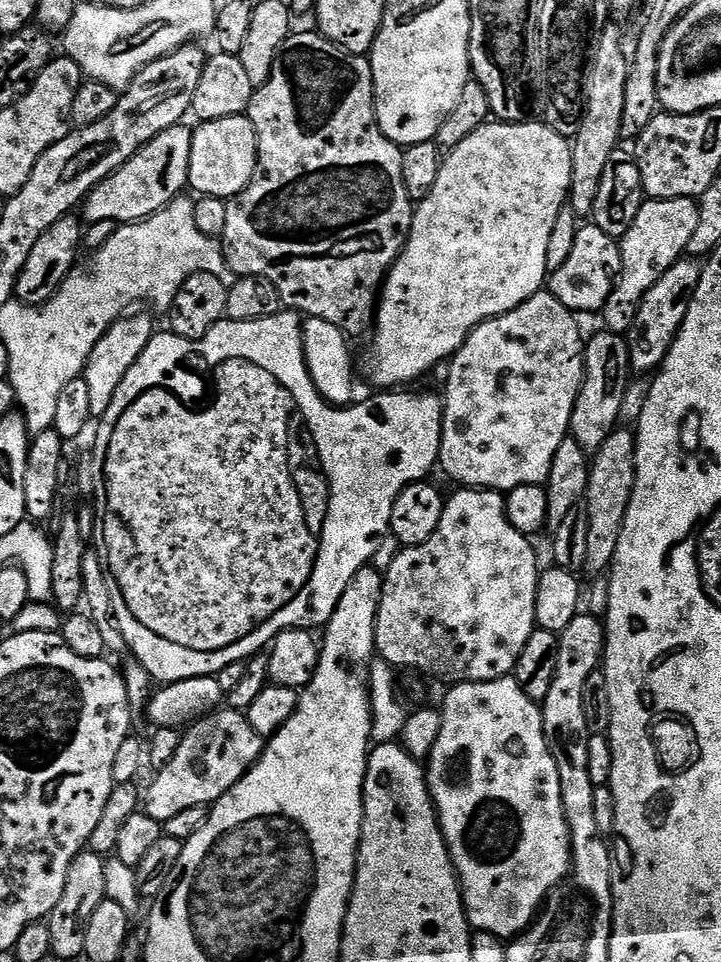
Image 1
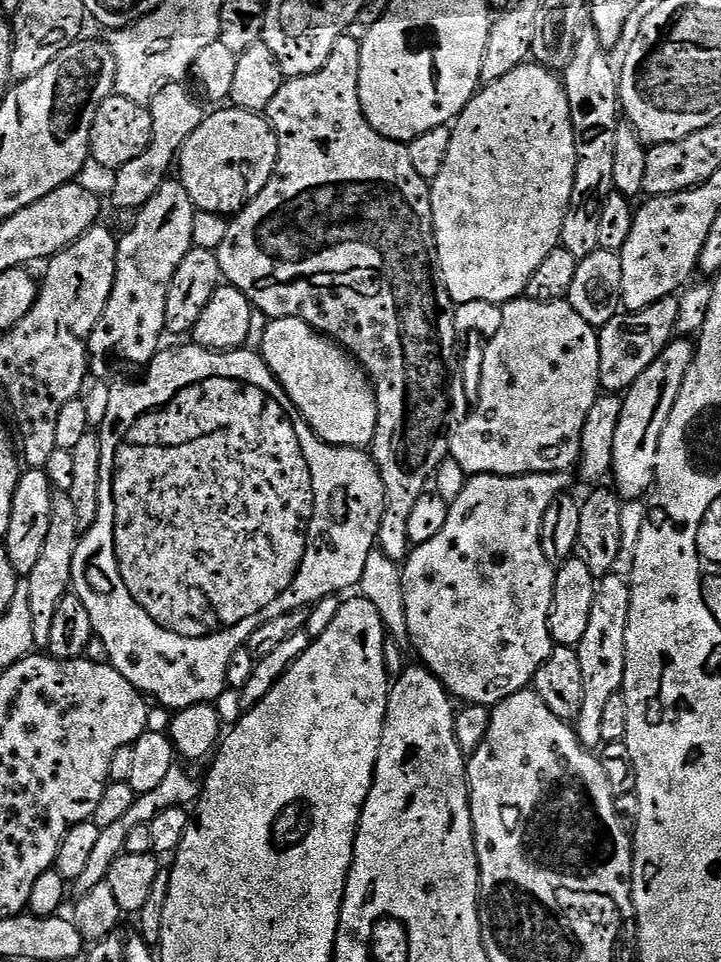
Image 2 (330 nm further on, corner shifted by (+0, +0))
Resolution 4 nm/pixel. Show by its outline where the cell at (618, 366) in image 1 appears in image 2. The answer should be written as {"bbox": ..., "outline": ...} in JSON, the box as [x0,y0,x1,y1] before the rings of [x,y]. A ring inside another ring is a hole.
{"bbox":[598,296,679,394],"outline":[[[667,296],[654,306],[641,312],[625,311],[613,317],[612,320],[599,329],[600,357],[598,358],[598,374],[600,386],[605,393],[623,394],[628,387],[662,354],[666,345],[672,343],[676,336],[675,323],[678,322],[679,299],[676,296]]]}

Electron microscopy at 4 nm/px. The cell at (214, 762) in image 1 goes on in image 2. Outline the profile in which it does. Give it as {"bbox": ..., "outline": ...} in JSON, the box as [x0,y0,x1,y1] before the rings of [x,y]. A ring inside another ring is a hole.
{"bbox":[74,766,201,893],"outline":[[[177,766],[170,770],[170,774],[166,774],[166,779],[154,790],[137,795],[134,806],[130,806],[129,812],[120,821],[113,822],[111,826],[100,829],[100,837],[97,844],[94,845],[94,851],[90,854],[90,863],[86,865],[86,870],[82,870],[80,877],[74,881],[74,888],[77,888],[77,893],[89,892],[94,890],[94,886],[107,881],[110,866],[124,852],[126,837],[130,835],[130,830],[134,830],[134,826],[148,824],[159,812],[167,808],[191,805],[199,797],[201,791],[201,781],[199,779],[196,781],[195,774],[187,772],[183,766]]]}

